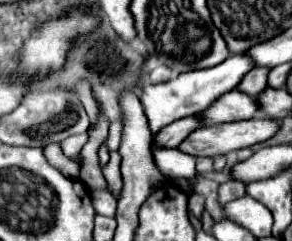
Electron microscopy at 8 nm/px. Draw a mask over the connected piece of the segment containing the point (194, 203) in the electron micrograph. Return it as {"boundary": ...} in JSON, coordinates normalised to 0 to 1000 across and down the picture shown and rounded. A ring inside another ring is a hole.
{"boundary":[[[654,809],[644,822],[644,871],[661,884],[675,909],[688,909],[695,876],[702,876],[702,817],[695,809]]]}

